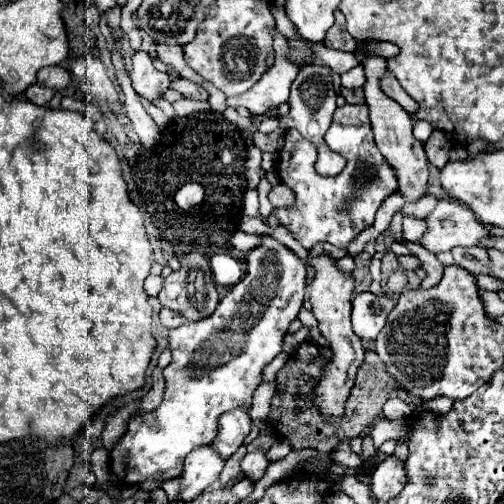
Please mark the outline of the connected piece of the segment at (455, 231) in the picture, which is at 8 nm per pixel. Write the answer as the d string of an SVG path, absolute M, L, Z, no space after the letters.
M440 199L428 215L426 225L428 229L418 243L434 255L450 251L452 247L472 247L488 237L484 225L476 221L476 215L464 203L456 203L456 199Z

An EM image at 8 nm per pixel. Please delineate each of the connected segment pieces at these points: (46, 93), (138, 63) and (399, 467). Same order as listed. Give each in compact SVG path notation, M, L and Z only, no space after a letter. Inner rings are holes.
M34 83L34 85L30 85L30 87L26 89L24 97L26 97L30 103L34 103L34 105L46 105L46 103L54 97L54 91L48 89L48 87L42 87L42 85L38 85L38 83Z
M136 51L132 55L132 71L130 71L130 79L132 79L132 87L134 91L148 99L160 99L160 93L168 89L172 77L164 71L158 71L154 67L154 59L146 53L146 51Z
M390 455L376 467L370 487L372 487L374 499L390 501L404 489L406 483L408 483L408 477L404 471L404 461Z

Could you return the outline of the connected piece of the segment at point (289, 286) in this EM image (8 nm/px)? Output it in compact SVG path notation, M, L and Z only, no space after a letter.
M262 235L262 245L248 253L248 273L234 285L228 295L218 303L210 319L196 323L184 323L170 329L170 351L172 363L164 369L166 393L160 407L146 415L134 415L128 421L126 435L118 441L114 451L110 451L110 467L124 483L144 483L144 481L168 481L182 473L186 455L200 447L210 445L218 431L218 417L230 409L252 405L252 393L262 383L262 369L282 351L284 335L288 325L296 319L304 295L306 295L306 265L290 249L280 245L268 235Z

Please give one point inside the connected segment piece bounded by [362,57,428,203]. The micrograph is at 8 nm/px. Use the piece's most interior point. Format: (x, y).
(392, 126)

